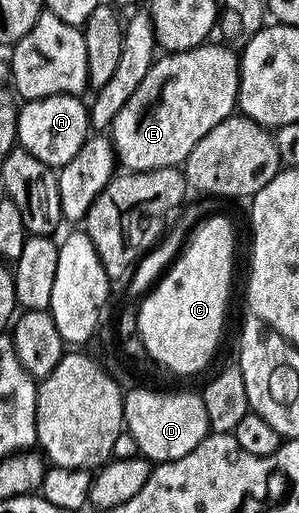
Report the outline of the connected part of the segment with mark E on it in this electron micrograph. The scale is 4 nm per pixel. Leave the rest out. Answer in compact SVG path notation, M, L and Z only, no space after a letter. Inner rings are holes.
M206 41L195 49L170 51L154 58L147 77L139 81L139 89L135 89L127 105L123 105L119 113L115 113L115 121L111 128L111 142L118 164L126 172L154 171L184 164L195 145L198 145L215 125L219 125L229 115L234 114L240 76L241 65L238 52L228 47L220 47L218 43Z

